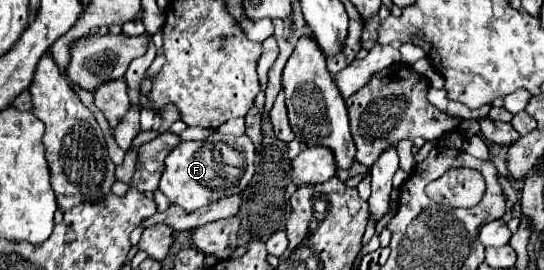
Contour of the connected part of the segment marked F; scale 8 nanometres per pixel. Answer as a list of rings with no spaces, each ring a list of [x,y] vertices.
[[[214,131],[202,141],[182,141],[166,157],[166,169],[160,179],[160,191],[186,211],[194,211],[210,205],[222,197],[240,193],[246,189],[254,175],[254,145],[248,135],[222,135]]]

